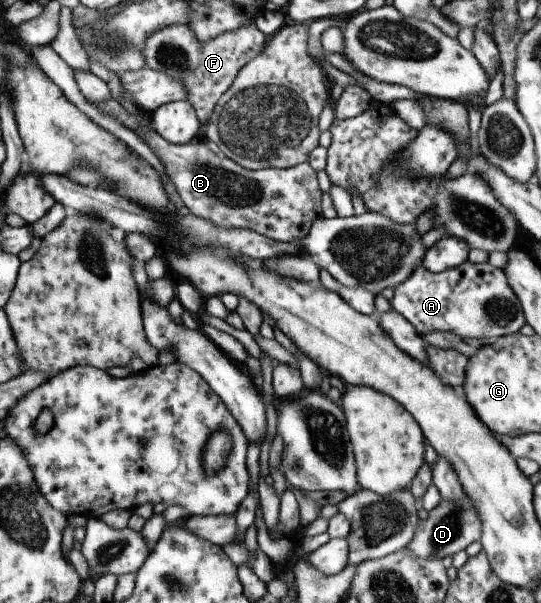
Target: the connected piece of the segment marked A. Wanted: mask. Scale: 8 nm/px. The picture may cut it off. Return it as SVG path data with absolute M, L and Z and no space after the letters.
M468 260L458 267L432 273L423 265L414 269L410 279L395 288L395 295L390 300L391 307L396 309L412 322L420 334L430 331L453 333L466 339L488 339L492 341L505 335L514 335L525 324L519 299L512 293L506 283L506 277L500 268L490 266L487 262L474 264Z

